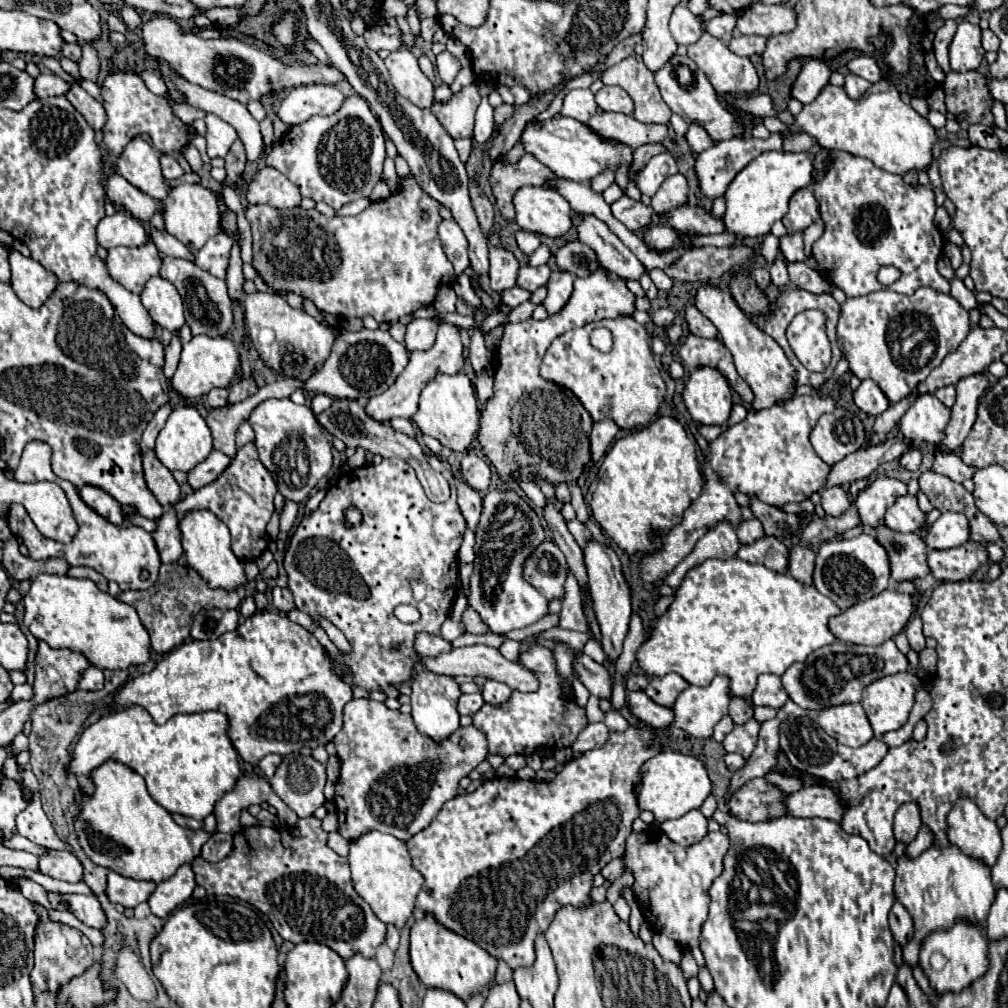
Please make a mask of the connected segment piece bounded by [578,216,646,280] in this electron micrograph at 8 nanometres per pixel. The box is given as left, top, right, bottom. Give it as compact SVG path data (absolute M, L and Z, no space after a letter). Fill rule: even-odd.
M582 216L578 222L578 236L580 242L590 246L598 262L612 274L624 280L640 280L646 274L642 262L632 254L628 246L620 242L616 234L608 230L608 226L598 220L596 216Z

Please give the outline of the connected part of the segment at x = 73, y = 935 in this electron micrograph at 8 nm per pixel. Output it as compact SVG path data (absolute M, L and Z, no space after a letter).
M38 906L40 912L40 924L36 928L36 948L34 948L34 970L30 974L32 986L38 990L50 990L56 992L62 984L66 984L68 980L84 974L92 964L92 944L90 940L76 928L64 926L64 924L54 924L48 920L46 910L42 906Z

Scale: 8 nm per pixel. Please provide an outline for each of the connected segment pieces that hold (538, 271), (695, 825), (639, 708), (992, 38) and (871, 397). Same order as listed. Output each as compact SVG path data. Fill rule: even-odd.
M530 264L520 266L520 272L518 272L518 286L520 288L524 288L528 292L534 292L536 288L544 286L548 280L550 280L550 268L548 268L548 264L536 266L536 268L530 266Z
M690 810L688 814L684 814L682 818L676 820L666 820L660 830L676 844L680 846L692 846L696 842L700 842L706 834L708 820L704 818L704 814L700 810Z
M642 690L628 692L628 706L630 706L630 712L640 722L644 722L646 726L652 726L652 728L670 728L670 724L674 720L674 714L670 708L656 704Z
M982 30L982 46L986 52L996 52L1000 46L1000 40L992 30Z
M862 380L862 384L854 392L854 404L868 416L878 416L890 406L886 394L878 384L874 384L874 380Z

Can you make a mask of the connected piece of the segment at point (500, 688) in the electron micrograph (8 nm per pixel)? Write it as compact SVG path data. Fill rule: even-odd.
M488 680L482 688L482 698L486 704L506 704L506 700L510 698L510 688L502 682L496 680Z

